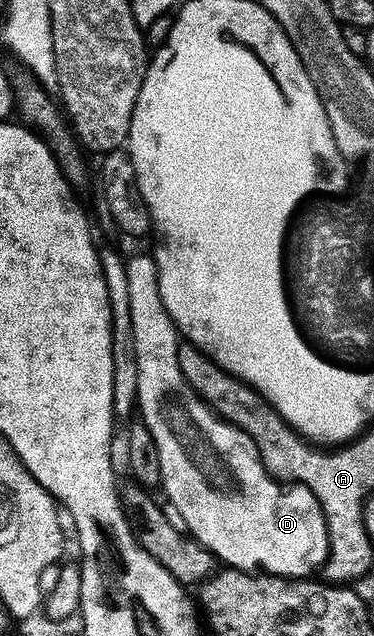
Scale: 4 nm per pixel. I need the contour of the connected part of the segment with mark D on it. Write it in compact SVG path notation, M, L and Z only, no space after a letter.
M144 254L137 258L129 257L126 280L130 288L130 324L133 326L137 354L138 418L154 436L160 461L160 486L176 509L175 517L182 523L183 529L225 567L297 580L315 575L312 573L315 570L317 573L328 561L329 548L328 525L314 492L299 484L281 484L273 478L260 459L260 447L254 439L245 430L221 418L182 376L182 368L178 368L181 339L176 323L162 304L156 283L155 261Z

